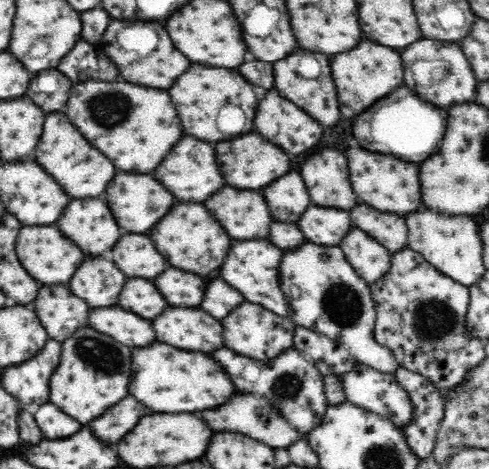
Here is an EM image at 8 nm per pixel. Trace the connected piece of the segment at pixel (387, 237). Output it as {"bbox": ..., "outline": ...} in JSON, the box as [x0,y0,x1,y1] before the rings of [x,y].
{"bbox":[350,204,408,252],"outline":[[[360,204],[350,212],[354,216],[354,224],[374,236],[380,244],[386,244],[390,252],[402,250],[408,244],[408,228],[402,216],[380,212],[368,204]]]}

